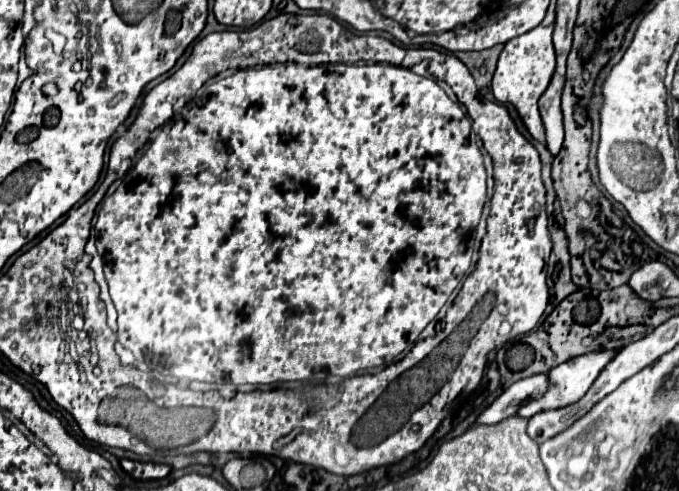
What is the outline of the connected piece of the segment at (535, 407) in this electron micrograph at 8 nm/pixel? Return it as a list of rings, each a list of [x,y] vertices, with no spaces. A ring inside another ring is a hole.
[[[598,350],[598,352],[590,352],[590,354],[584,354],[584,356],[578,356],[578,358],[574,358],[574,360],[568,360],[568,362],[564,362],[564,364],[552,368],[552,370],[548,372],[550,386],[548,386],[548,390],[544,392],[544,396],[538,398],[538,400],[530,400],[530,402],[526,402],[524,406],[520,406],[518,412],[516,412],[516,416],[520,416],[520,418],[532,418],[534,414],[544,412],[544,410],[556,410],[556,408],[564,408],[564,406],[574,404],[576,400],[580,400],[580,398],[586,394],[586,390],[588,390],[588,388],[592,386],[592,382],[598,378],[600,370],[602,370],[602,368],[606,366],[606,362],[610,362],[614,356],[616,356],[616,350]]]

